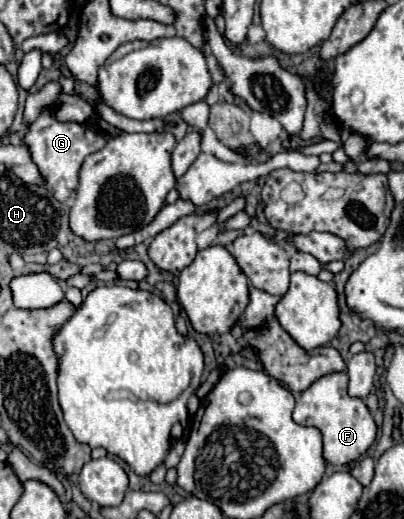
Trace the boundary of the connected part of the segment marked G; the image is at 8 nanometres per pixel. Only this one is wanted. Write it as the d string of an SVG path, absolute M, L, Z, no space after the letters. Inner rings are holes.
M42 110L40 116L28 126L28 132L24 134L24 144L30 150L32 162L38 166L42 178L44 178L44 188L56 196L56 200L66 200L72 196L74 188L78 186L78 170L84 162L86 156L98 152L104 148L106 138L98 130L96 124L92 122L60 122L54 118L52 110Z

